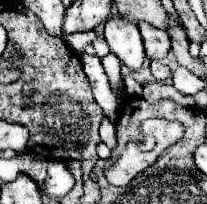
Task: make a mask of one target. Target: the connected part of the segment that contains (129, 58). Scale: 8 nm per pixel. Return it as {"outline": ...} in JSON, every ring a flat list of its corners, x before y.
{"outline":[[109,18,105,22,105,40,111,52,131,70,139,70,145,60,143,40,137,24,123,18]]}

